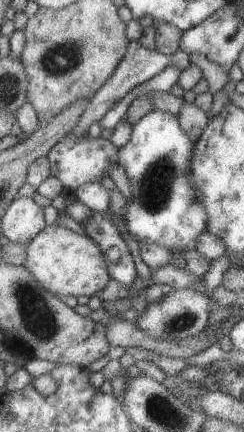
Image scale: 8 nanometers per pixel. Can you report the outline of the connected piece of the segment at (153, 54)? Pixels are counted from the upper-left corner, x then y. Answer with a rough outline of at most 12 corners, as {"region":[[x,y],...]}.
{"region":[[129,41],[115,72],[90,97],[68,136],[88,132],[131,89],[167,65],[184,71],[190,54]]}

